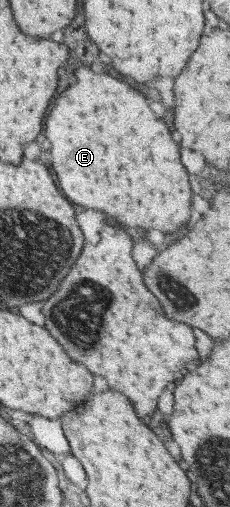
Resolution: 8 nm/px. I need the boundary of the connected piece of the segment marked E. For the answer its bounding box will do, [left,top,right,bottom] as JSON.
[44,67,192,233]

